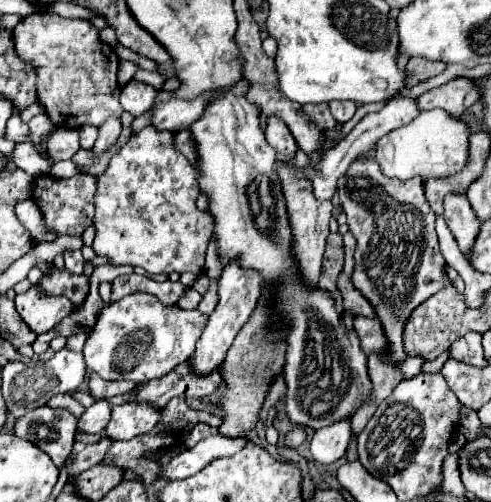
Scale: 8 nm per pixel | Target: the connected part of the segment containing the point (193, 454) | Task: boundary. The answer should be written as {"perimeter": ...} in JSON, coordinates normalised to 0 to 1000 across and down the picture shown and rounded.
{"perimeter":[[[434,865],[409,880],[401,880],[393,892],[352,908],[340,924],[328,924],[324,932],[324,956],[360,956],[360,952],[385,952],[401,944],[413,928],[422,928],[438,912],[475,908],[499,888],[503,876],[495,873],[458,873],[450,865]]]}

